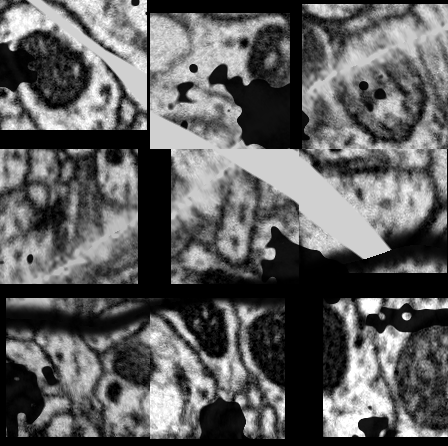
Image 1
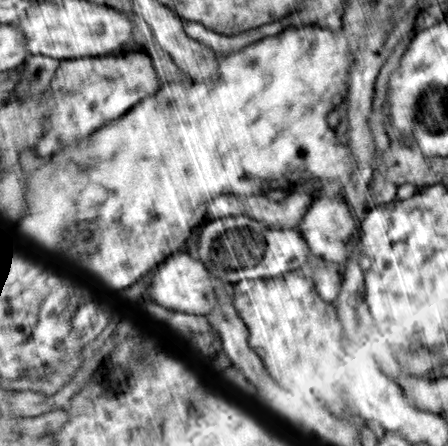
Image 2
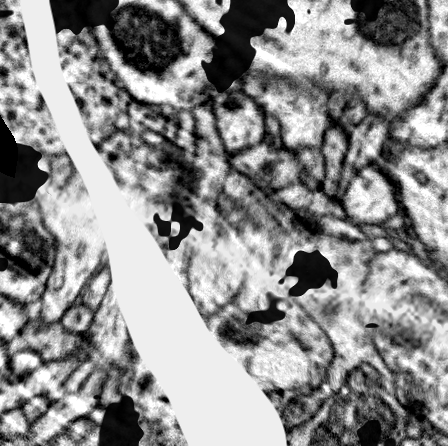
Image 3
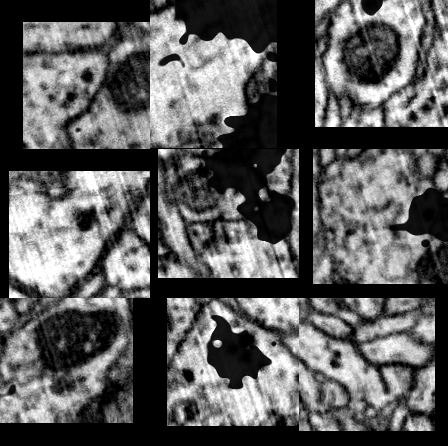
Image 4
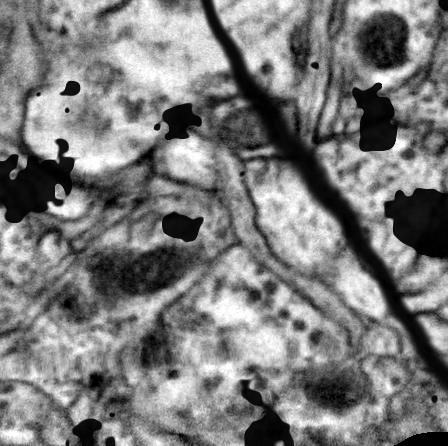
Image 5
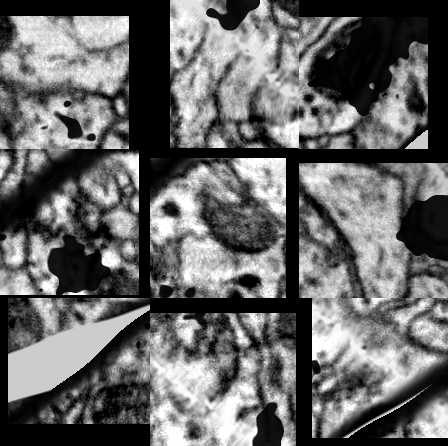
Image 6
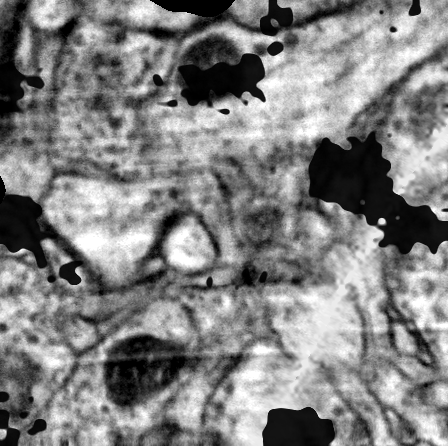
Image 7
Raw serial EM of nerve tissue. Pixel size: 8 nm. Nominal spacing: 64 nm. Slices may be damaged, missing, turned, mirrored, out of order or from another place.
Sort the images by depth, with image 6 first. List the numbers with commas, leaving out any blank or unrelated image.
6, 1, 3, 7, 4, 5, 2

